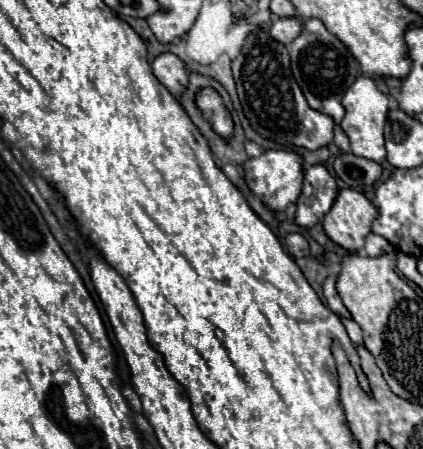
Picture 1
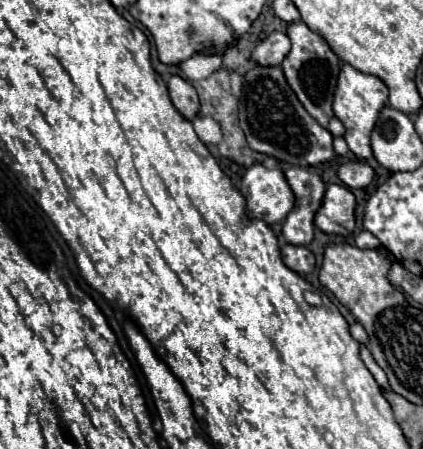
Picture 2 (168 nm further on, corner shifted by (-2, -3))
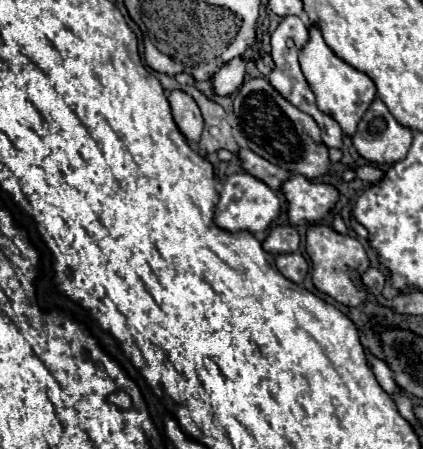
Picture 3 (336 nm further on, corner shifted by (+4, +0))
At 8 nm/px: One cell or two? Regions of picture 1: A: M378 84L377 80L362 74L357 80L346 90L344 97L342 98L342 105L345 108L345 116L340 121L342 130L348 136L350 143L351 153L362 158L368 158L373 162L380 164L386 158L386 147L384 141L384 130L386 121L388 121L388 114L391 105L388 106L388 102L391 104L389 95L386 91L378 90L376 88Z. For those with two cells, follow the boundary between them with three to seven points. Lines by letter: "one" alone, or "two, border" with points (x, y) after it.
A: one

